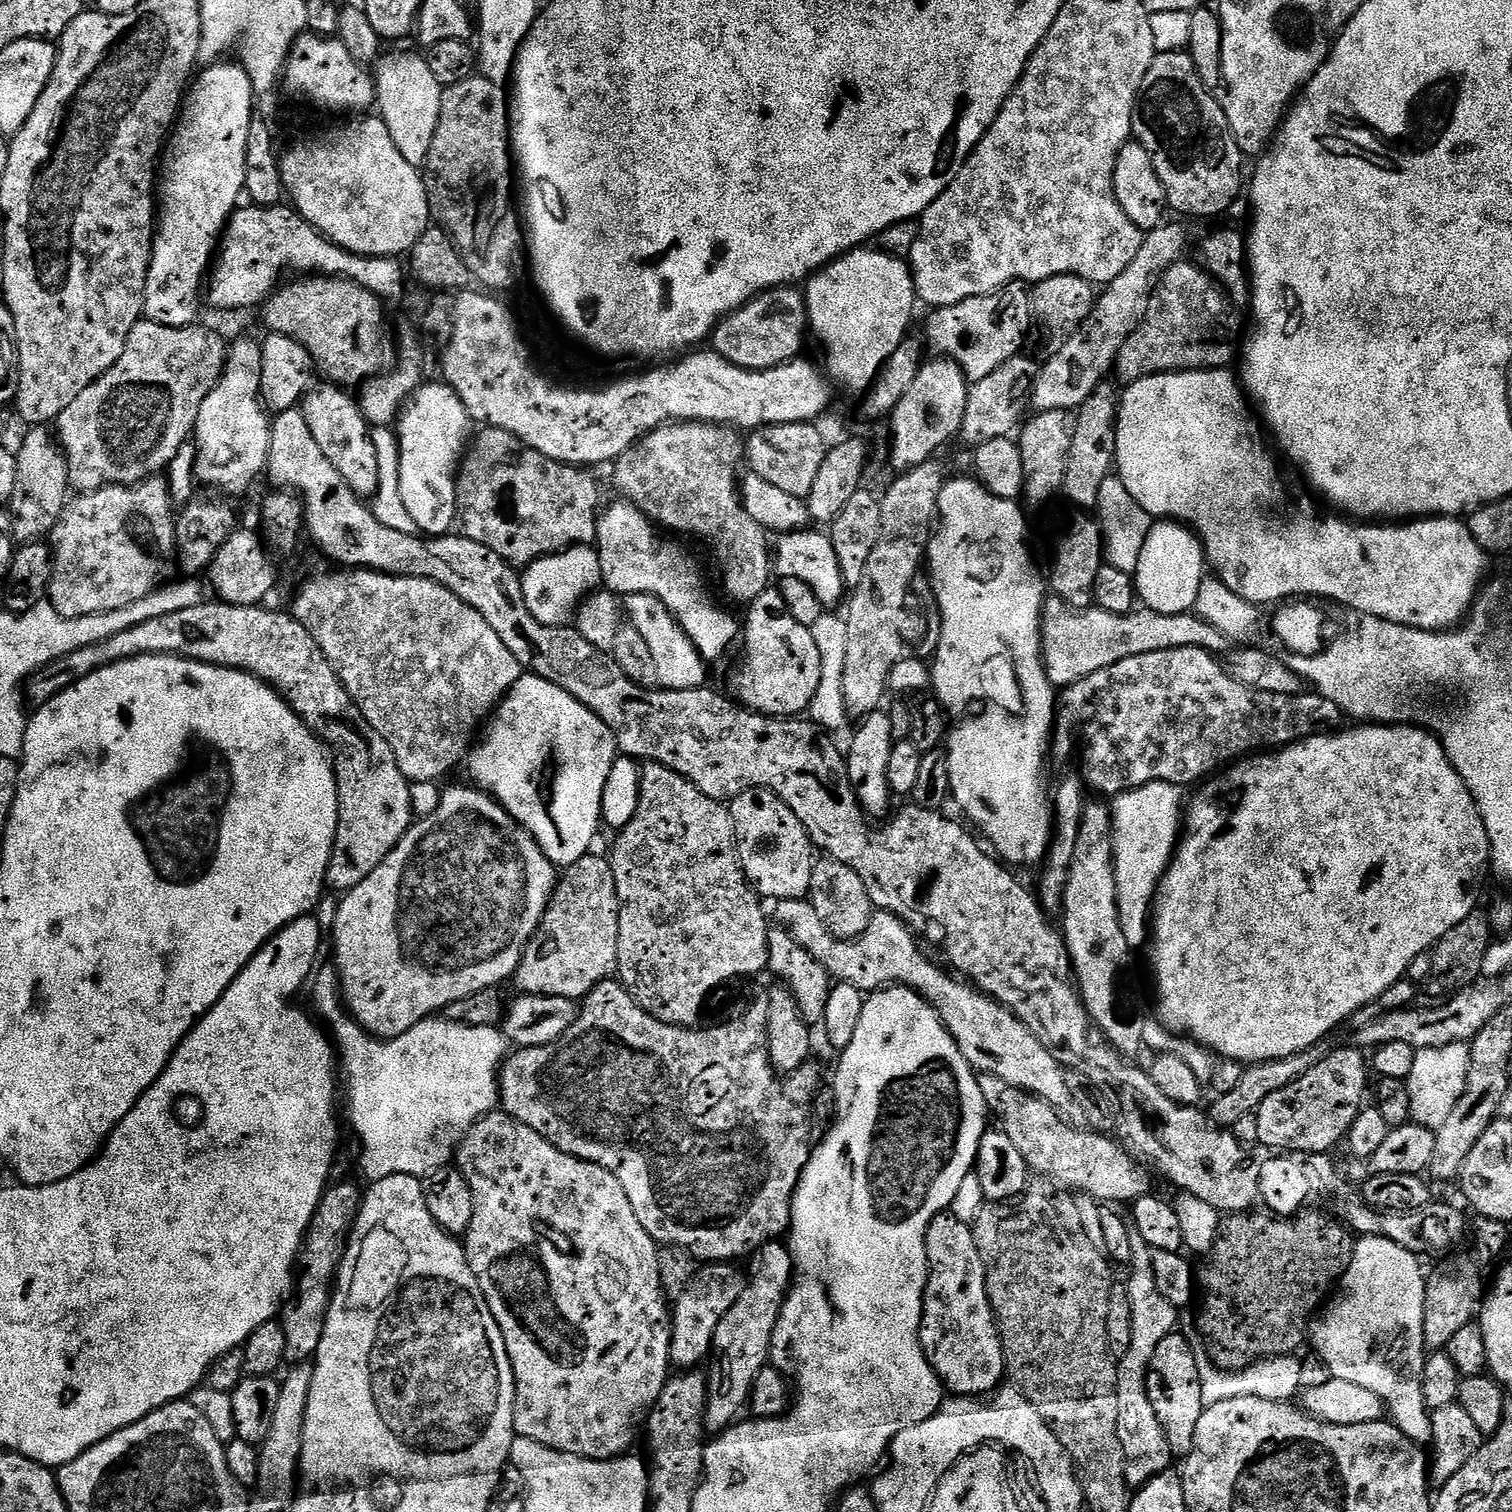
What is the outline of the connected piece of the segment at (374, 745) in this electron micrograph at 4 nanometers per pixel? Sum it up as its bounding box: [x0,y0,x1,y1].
[26,602,412,894]

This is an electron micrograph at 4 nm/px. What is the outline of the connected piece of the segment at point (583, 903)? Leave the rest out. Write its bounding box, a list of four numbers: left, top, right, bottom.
[514,855,618,1001]

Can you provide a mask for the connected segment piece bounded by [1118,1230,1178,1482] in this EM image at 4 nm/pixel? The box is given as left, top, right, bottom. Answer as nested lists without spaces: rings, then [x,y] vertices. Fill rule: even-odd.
[[[1135,1230],[1130,1231],[1130,1246],[1132,1247],[1132,1263],[1130,1271],[1132,1277],[1128,1280],[1126,1295],[1132,1306],[1133,1341],[1130,1352],[1119,1361],[1118,1367],[1118,1438],[1122,1438],[1122,1446],[1126,1450],[1128,1470],[1140,1482],[1169,1471],[1174,1463],[1170,1450],[1168,1436],[1164,1433],[1162,1422],[1150,1402],[1148,1393],[1148,1374],[1152,1367],[1154,1350],[1158,1350],[1158,1342],[1166,1338],[1171,1332],[1177,1331],[1176,1316],[1178,1310],[1162,1294],[1156,1285],[1154,1270],[1152,1269],[1153,1249]]]

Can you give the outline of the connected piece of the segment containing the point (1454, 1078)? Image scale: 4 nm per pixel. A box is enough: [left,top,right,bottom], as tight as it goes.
[1406,1042,1471,1130]

